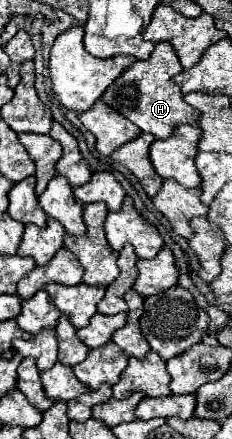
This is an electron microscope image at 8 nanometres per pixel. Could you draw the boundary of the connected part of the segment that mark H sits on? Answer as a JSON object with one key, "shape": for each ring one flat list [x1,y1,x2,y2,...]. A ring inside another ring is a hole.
{"shape":[[156,43,150,59,136,61,132,67,128,67,122,77,118,77,110,89,102,95,102,101,122,113,126,119,130,119,136,127,140,127,144,133,152,133,156,139,166,139,174,133,178,125,184,123,198,123,198,113,184,101,178,85,172,81,174,75,182,71,182,65,178,61,178,55,174,53,170,43]]}

